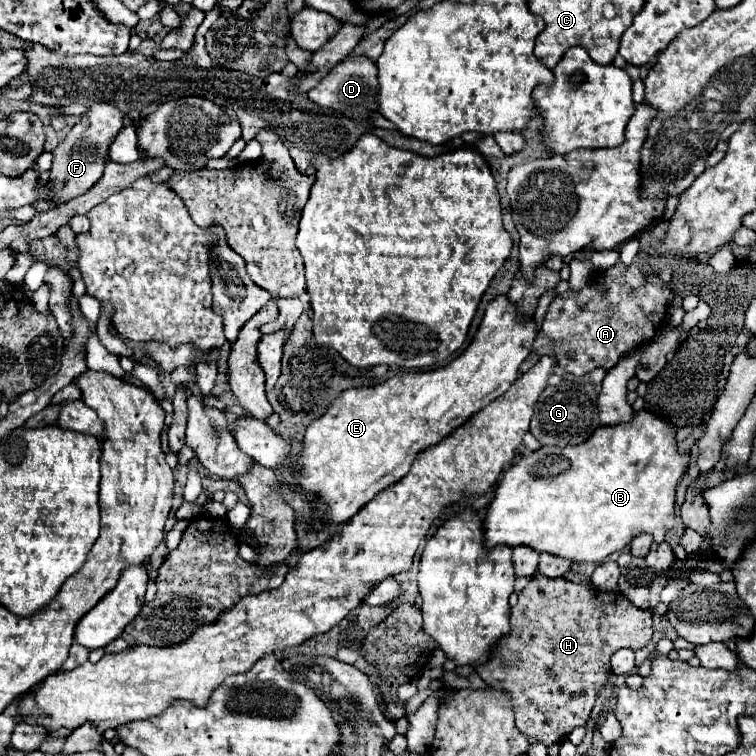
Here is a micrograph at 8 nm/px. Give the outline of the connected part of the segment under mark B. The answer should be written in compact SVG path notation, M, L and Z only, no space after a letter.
M637 410L631 422L615 426L599 426L589 440L577 446L549 448L543 446L527 456L517 466L509 466L489 504L485 526L485 544L533 546L537 552L551 552L573 562L601 564L609 554L623 550L635 536L651 534L655 542L663 542L665 534L675 526L675 488L691 462L691 452L681 454L675 438L677 426L667 418Z

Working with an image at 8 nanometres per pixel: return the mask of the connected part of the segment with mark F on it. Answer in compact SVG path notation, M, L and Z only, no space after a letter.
M95 100L89 106L87 114L81 116L79 124L75 124L65 136L65 140L53 150L55 158L53 158L49 180L57 180L57 200L53 200L57 206L85 194L103 176L103 168L105 168L103 160L107 156L107 148L117 136L117 132L121 130L121 126L123 126L121 110L117 110L113 102Z

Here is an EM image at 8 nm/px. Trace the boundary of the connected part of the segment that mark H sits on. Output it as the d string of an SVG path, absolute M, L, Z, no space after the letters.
M535 572L529 584L519 592L519 602L511 608L511 632L497 640L489 660L477 664L477 674L493 688L509 690L515 700L515 724L527 736L529 746L541 742L553 746L575 728L585 726L599 690L611 676L609 660L621 648L639 650L651 640L651 612L633 606L621 592L603 592L573 584L567 578L547 578Z

